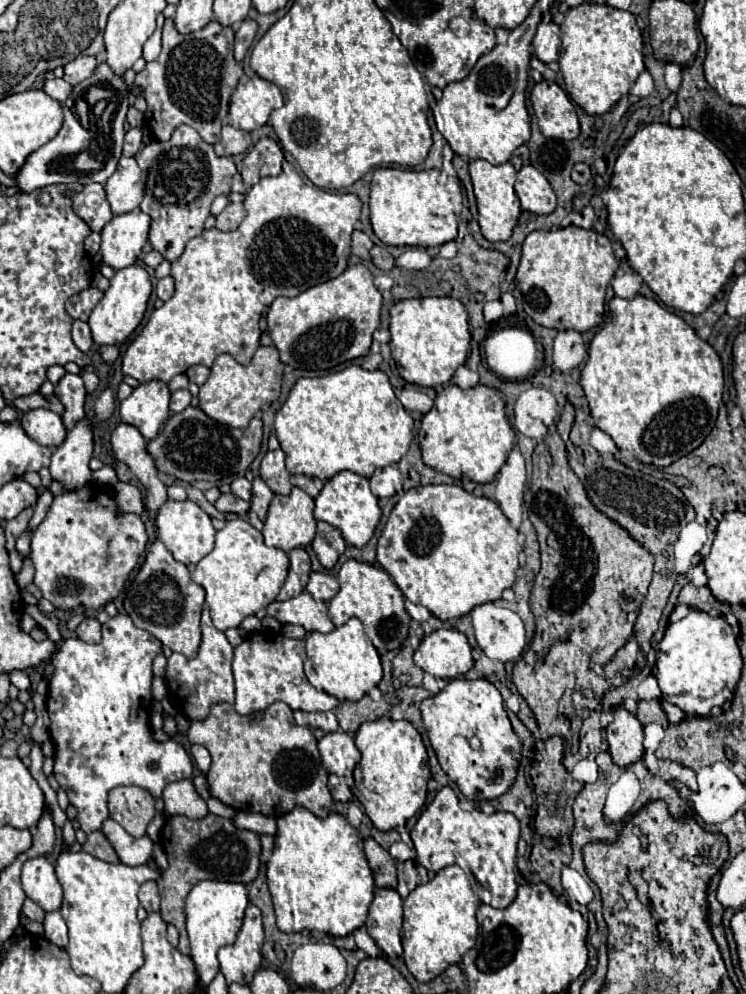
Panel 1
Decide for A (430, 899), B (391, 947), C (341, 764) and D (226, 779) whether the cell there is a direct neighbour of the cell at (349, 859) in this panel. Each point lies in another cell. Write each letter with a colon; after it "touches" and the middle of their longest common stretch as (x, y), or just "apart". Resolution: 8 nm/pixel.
A: apart
B: touches (369, 906)
C: apart
D: touches (307, 809)

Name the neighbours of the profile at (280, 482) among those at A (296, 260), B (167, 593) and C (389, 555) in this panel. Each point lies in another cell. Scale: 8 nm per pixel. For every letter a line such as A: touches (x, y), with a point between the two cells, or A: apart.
A: apart
B: apart
C: apart

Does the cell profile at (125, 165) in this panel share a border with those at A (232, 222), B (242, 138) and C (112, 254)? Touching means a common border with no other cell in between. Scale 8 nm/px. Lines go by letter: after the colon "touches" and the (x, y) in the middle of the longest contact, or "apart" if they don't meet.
A: apart
B: apart
C: touches (127, 212)

